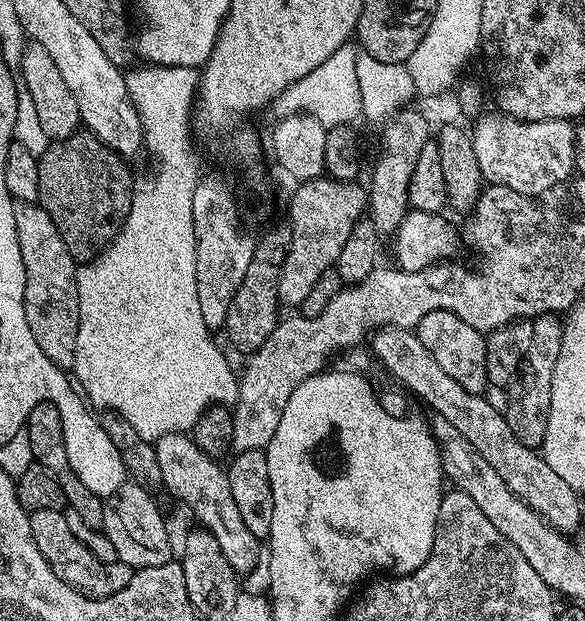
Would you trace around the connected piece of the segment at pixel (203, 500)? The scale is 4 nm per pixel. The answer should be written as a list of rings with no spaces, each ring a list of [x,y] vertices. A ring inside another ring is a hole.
[[[187,433],[167,434],[157,438],[154,445],[163,485],[167,488],[169,486],[173,496],[192,509],[193,516],[200,521],[197,523],[212,533],[214,540],[218,540],[222,556],[226,556],[230,568],[234,568],[237,575],[245,576],[254,570],[258,564],[262,542],[246,528],[245,521],[234,504],[227,469],[217,459],[206,456],[206,452],[202,452]]]

